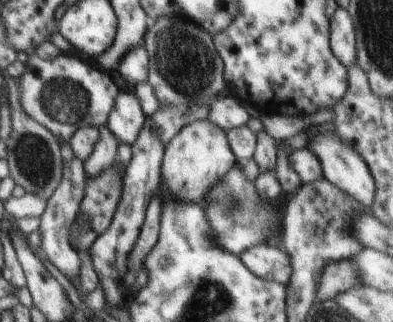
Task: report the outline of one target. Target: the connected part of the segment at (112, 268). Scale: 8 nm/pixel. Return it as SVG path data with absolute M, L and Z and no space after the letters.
M145 117L146 123L138 133L136 143L131 145L132 159L125 169L122 185L122 195L118 207L113 214L108 229L100 234L89 247L94 269L99 277L99 284L102 285L105 299L108 299L106 306L114 305L122 301L122 291L126 293L126 301L131 296L128 289L122 289L124 271L126 271L126 255L130 255L146 218L146 209L154 197L158 194L161 186L161 163L164 153L164 145L156 135L156 127L150 121L151 117Z

